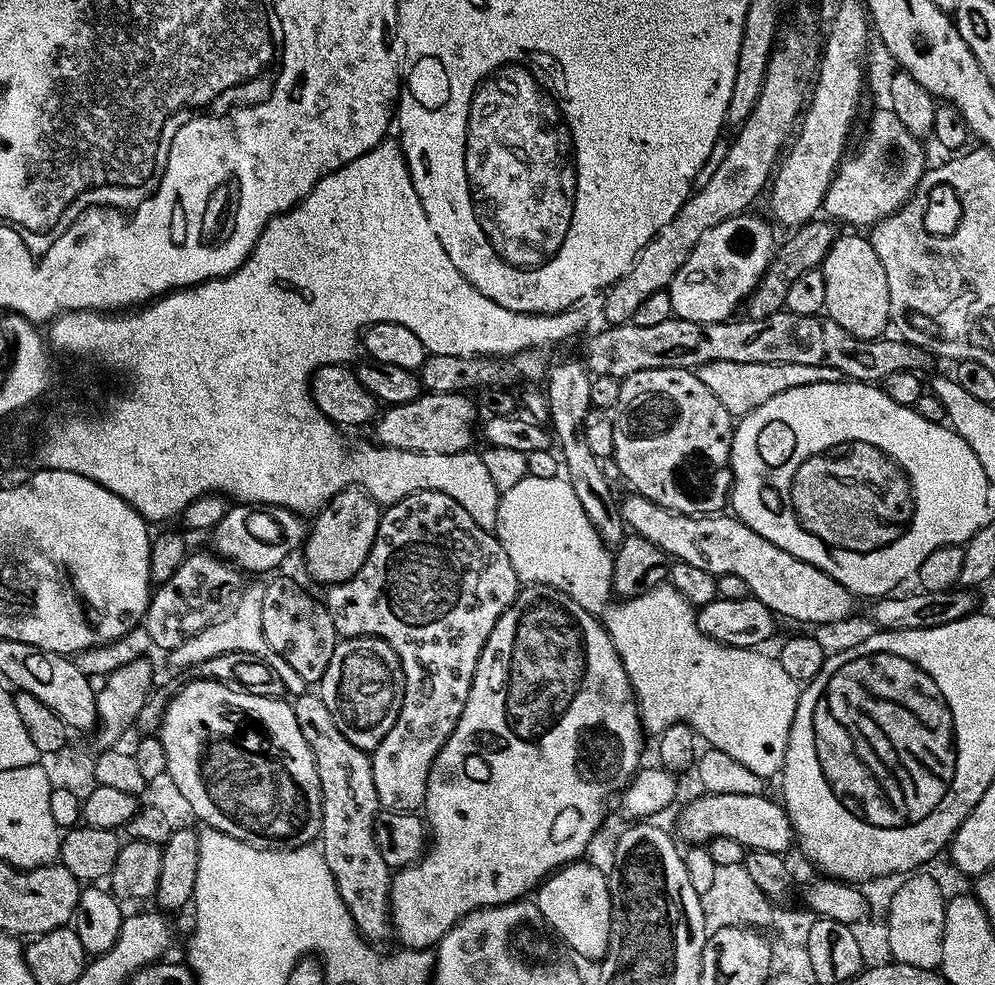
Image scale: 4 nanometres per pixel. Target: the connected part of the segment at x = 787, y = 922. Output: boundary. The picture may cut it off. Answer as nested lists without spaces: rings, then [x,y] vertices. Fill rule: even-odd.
[[[742,864],[716,866],[714,882],[712,882],[708,892],[701,895],[700,901],[702,902],[709,935],[717,933],[718,930],[730,925],[751,928],[771,926],[781,935],[780,938],[786,945],[800,951],[807,949],[811,927],[818,919],[816,913],[809,911],[807,908],[788,910],[789,908],[785,908],[783,905],[771,905],[767,897],[752,882],[749,872],[745,870]]]

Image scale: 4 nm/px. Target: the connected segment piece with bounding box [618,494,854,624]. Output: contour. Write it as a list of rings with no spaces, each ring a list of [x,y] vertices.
[[[628,494],[625,500],[621,499],[618,507],[625,525],[633,533],[648,539],[669,557],[690,562],[690,566],[699,566],[715,577],[738,574],[738,578],[746,582],[751,599],[762,602],[777,617],[785,616],[786,619],[797,620],[800,624],[832,624],[835,620],[846,619],[852,612],[854,603],[852,593],[847,592],[833,576],[827,576],[822,570],[810,566],[810,562],[794,558],[794,554],[786,554],[786,550],[774,546],[774,542],[766,542],[762,534],[750,530],[750,526],[746,526],[731,514],[681,516],[668,508],[663,508],[661,504],[655,504],[645,496],[635,494]]]

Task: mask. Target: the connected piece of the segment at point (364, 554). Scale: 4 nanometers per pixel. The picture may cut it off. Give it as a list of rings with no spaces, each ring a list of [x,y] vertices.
[[[349,486],[337,492],[315,513],[316,521],[307,529],[302,553],[304,552],[304,560],[308,563],[309,574],[314,579],[321,580],[324,586],[340,584],[358,574],[362,562],[366,562],[376,541],[381,515],[381,505],[365,489]]]

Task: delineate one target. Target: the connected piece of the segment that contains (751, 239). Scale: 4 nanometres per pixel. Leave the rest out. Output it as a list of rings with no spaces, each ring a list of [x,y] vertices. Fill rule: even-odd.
[[[739,214],[718,222],[690,250],[690,258],[682,262],[682,270],[674,274],[667,286],[675,319],[690,322],[722,322],[733,319],[736,307],[743,305],[755,292],[772,257],[778,239],[760,216]]]

